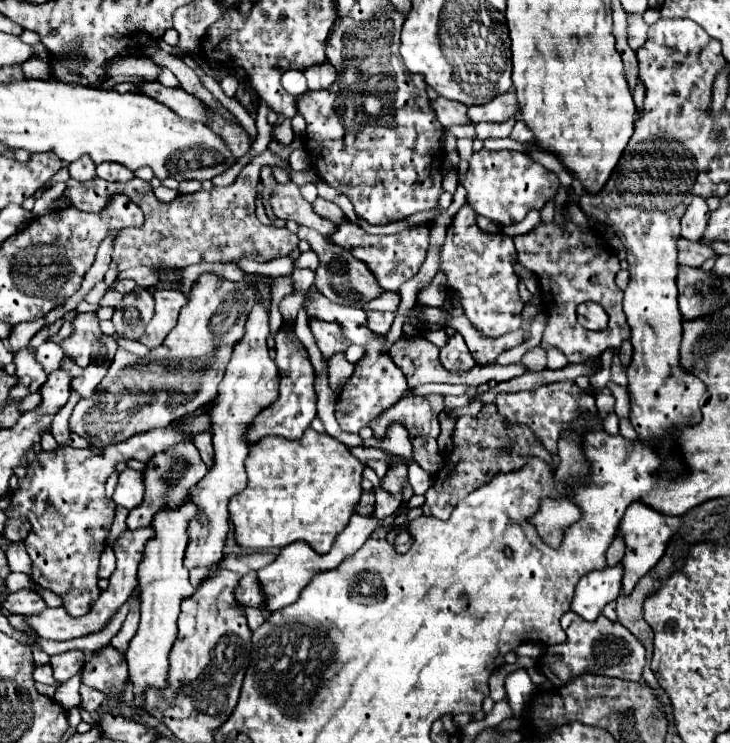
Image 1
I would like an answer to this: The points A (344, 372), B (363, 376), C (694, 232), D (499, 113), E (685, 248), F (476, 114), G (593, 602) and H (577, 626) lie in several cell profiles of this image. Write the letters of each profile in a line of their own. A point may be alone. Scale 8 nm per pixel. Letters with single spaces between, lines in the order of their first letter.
A
B
C
D F
E
G
H

